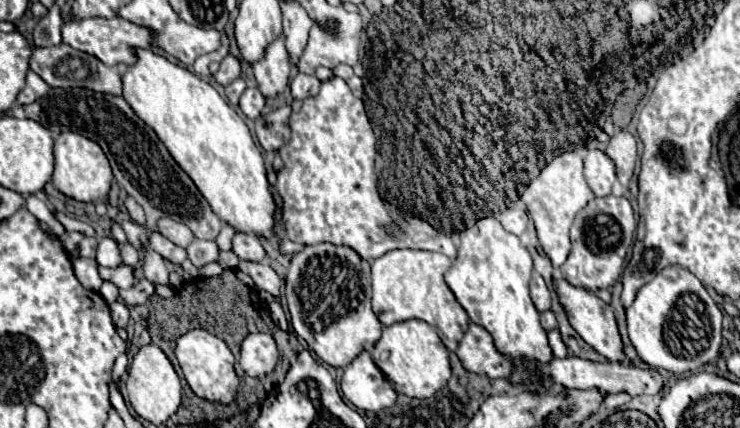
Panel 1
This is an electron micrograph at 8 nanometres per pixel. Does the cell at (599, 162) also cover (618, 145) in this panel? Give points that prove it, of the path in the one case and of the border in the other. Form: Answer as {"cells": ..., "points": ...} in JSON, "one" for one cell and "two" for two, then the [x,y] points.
{"cells":"two","points":[[602,148],[605,152],[605,155],[607,155],[609,159],[612,159],[613,163],[615,163],[617,185]]}

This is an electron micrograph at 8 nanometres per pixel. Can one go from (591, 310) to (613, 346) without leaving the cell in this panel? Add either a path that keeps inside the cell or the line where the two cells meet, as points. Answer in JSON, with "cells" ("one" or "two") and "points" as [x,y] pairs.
{"cells":"one","points":[[607,326]]}

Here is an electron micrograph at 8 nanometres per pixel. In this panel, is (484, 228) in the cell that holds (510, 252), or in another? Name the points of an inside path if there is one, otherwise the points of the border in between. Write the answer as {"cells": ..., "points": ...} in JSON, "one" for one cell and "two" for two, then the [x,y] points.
{"cells":"one","points":[[496,243]]}

